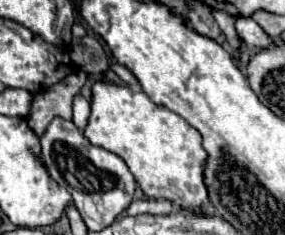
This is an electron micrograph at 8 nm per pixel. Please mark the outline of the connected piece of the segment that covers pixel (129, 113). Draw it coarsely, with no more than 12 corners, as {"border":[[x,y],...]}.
{"border":[[95,83],[85,137],[147,199],[215,215],[201,133],[141,89]]}

